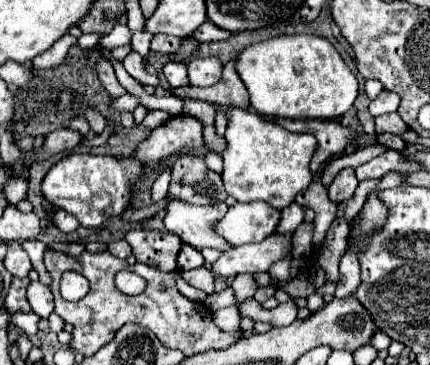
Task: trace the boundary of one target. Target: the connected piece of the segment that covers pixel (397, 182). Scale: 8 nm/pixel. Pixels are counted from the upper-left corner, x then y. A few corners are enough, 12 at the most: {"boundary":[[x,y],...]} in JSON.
{"boundary":[[390,172],[380,179],[376,191],[404,184],[403,175]]}

